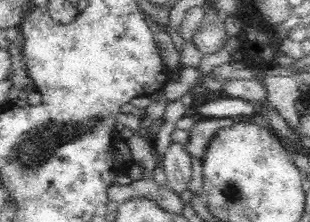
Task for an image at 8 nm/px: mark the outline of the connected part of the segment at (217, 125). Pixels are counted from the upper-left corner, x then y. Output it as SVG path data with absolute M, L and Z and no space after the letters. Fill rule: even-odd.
M216 116L197 119L189 130L189 141L184 145L186 152L193 157L202 157L213 137L226 125L227 119Z

